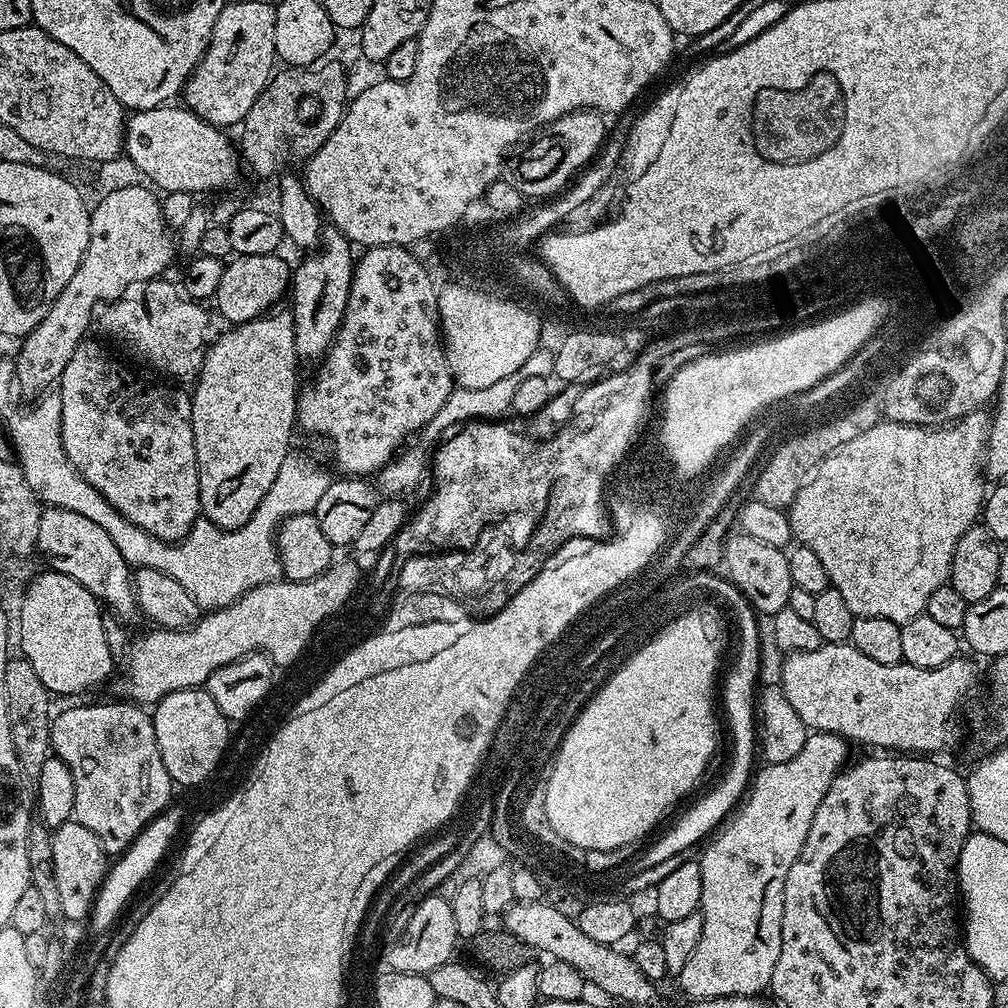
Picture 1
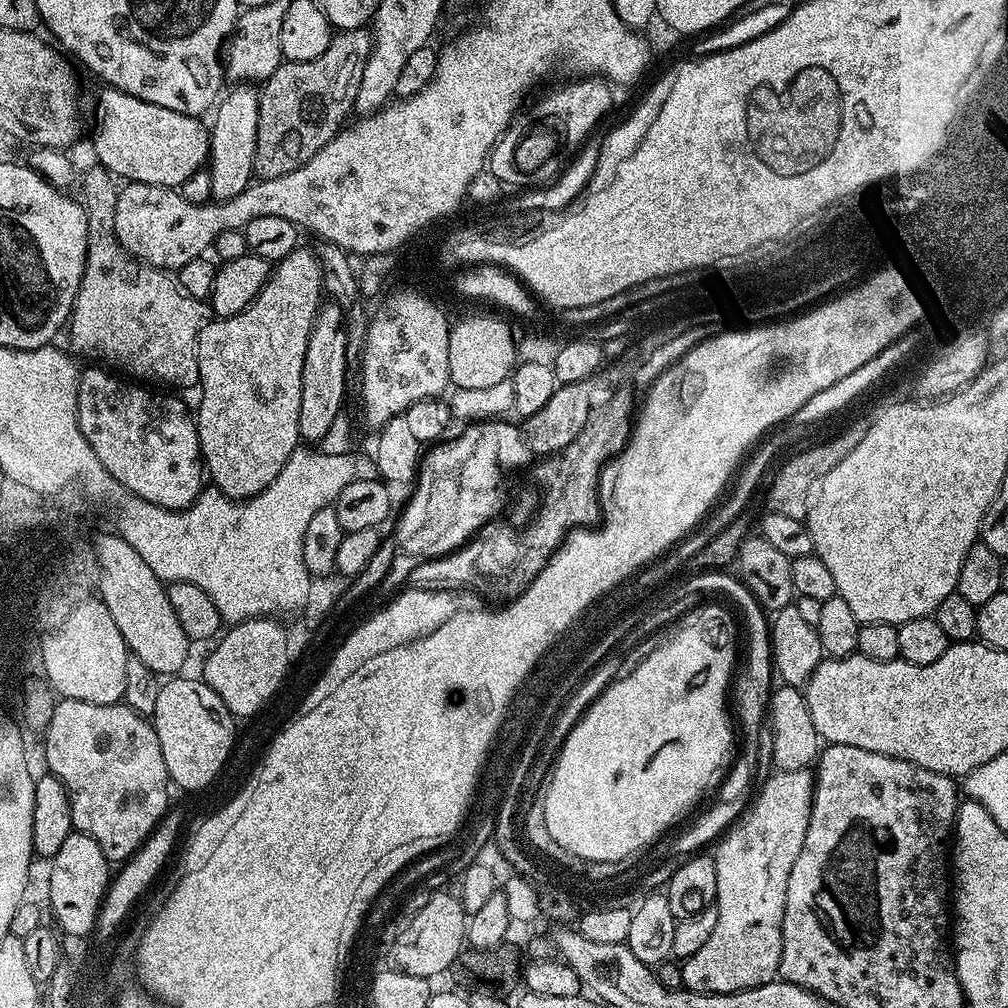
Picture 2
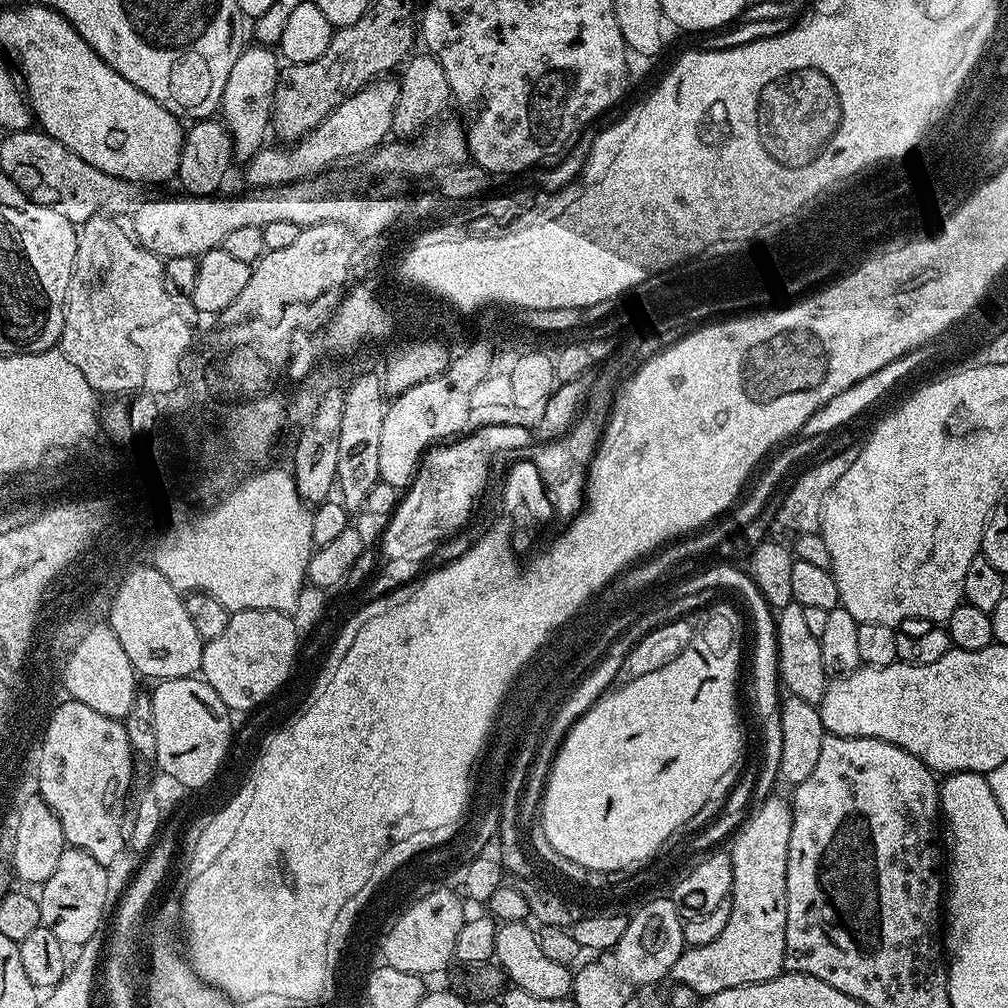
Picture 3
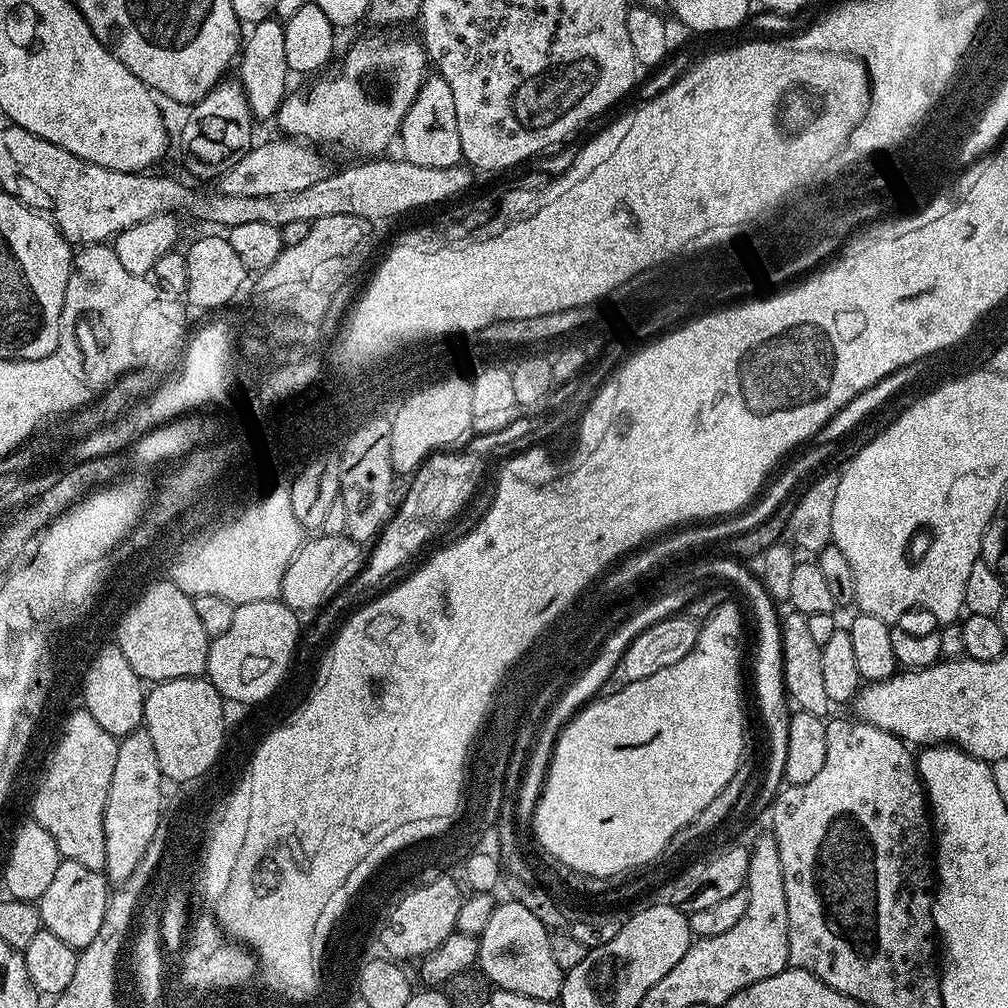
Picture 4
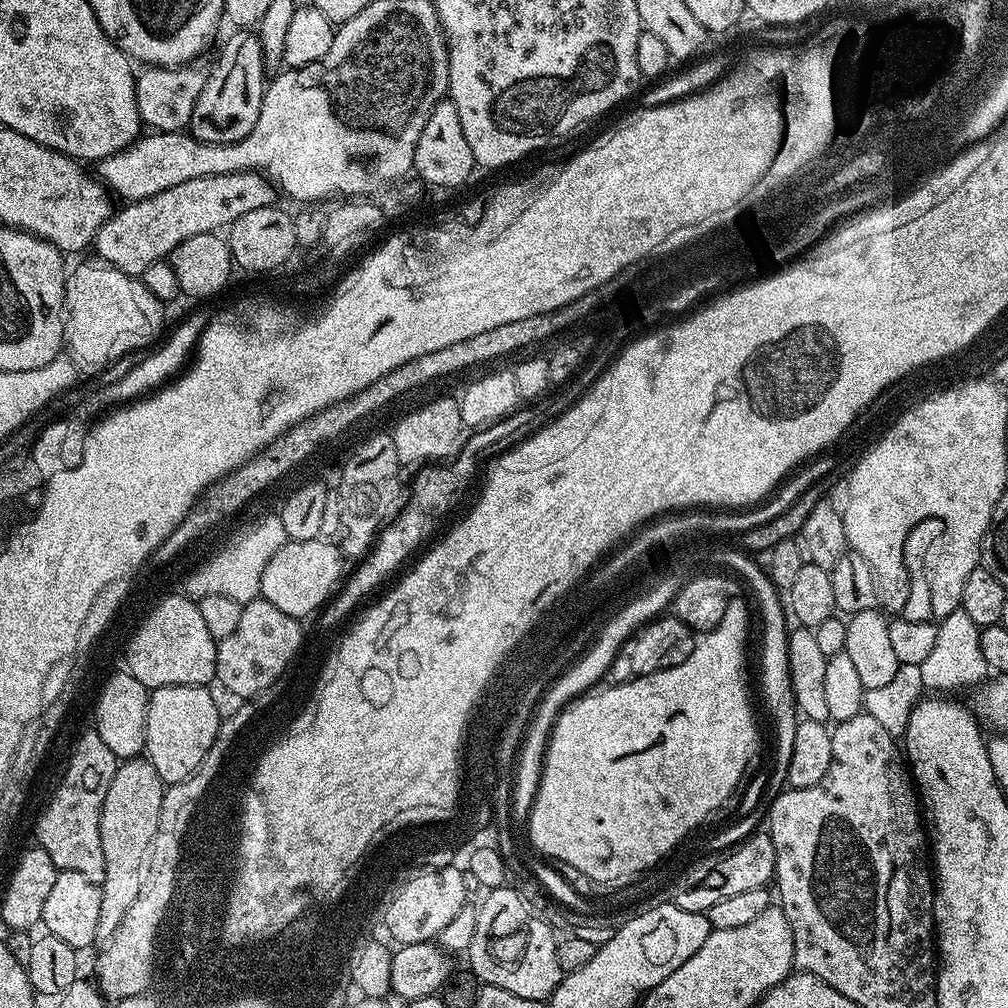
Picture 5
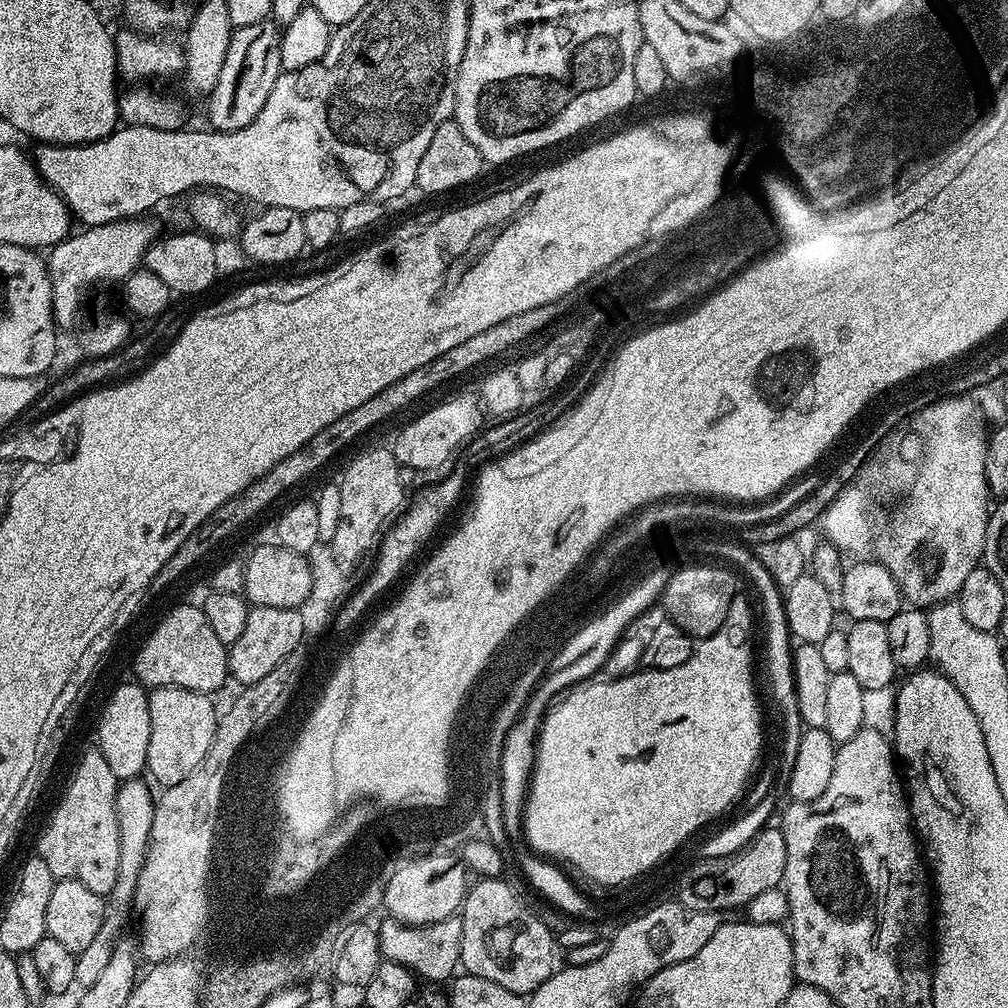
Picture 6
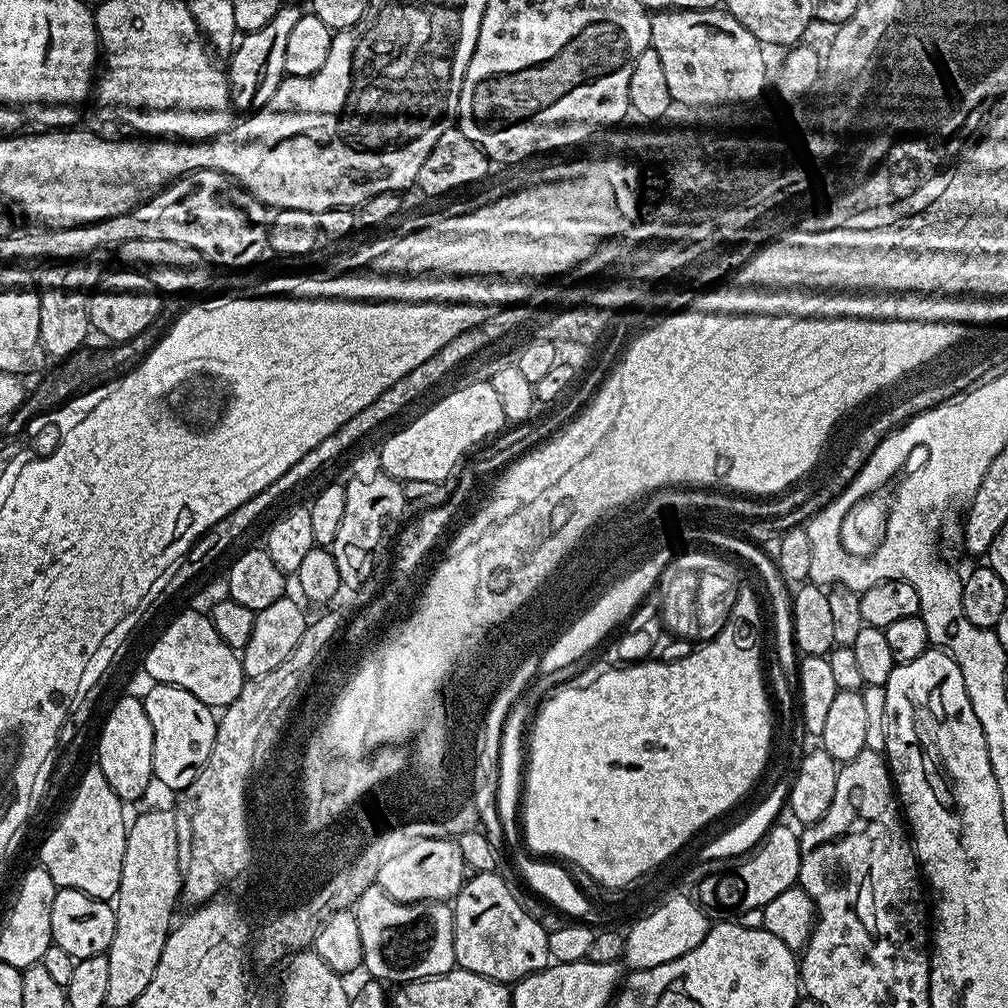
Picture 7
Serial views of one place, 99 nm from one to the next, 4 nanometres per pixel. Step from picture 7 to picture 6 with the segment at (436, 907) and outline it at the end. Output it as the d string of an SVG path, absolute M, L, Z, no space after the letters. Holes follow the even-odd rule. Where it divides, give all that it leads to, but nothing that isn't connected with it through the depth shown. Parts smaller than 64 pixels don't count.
M459 915L446 918L442 922L419 926L409 926L400 923L399 920L388 918L378 928L378 939L380 954L384 960L393 960L395 964L405 964L421 981L451 981L454 973L461 967L462 922Z

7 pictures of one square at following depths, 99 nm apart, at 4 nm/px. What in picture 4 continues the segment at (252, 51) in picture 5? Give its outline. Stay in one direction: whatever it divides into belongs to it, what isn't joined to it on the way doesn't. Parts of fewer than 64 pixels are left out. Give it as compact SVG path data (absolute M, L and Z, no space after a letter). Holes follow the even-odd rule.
M239 79L221 80L197 104L191 105L187 112L188 117L180 128L180 156L190 175L200 180L215 181L254 147L254 117Z

